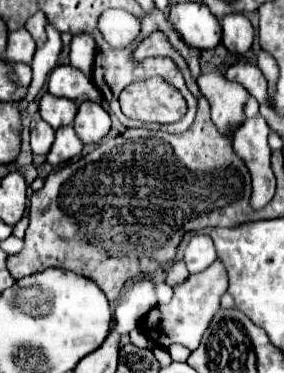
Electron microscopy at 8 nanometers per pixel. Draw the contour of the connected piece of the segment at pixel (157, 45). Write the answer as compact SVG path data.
M160 31L140 41L138 47L134 49L134 55L132 55L134 61L144 61L146 57L172 57L172 61L176 61L176 65L182 67L182 57L170 47L168 39Z

